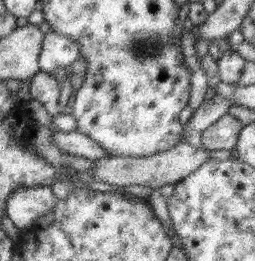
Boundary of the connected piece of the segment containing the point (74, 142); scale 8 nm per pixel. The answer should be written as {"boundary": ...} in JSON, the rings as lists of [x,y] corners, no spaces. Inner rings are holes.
{"boundary":[[[54,130],[52,138],[55,146],[57,145],[62,153],[79,155],[79,157],[93,160],[111,156],[94,139],[79,130],[70,131],[69,133]]]}

